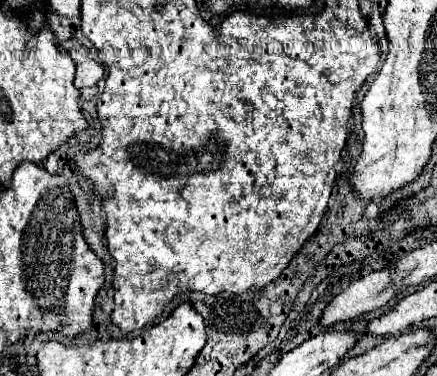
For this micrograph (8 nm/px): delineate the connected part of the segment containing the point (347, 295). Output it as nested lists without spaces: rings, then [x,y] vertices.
[[[380,269],[350,283],[350,287],[336,295],[332,303],[326,307],[320,325],[332,327],[334,323],[350,321],[358,315],[384,307],[392,297],[400,293],[394,289],[390,275],[392,275],[390,269]]]

